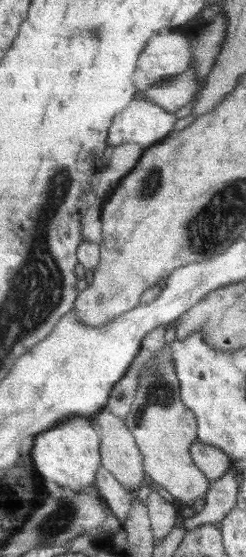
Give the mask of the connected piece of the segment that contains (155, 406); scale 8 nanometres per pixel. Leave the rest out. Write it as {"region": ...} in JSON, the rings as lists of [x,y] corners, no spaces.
{"region":[[[175,325],[167,326],[166,346],[160,351],[151,352],[150,359],[144,363],[144,371],[140,375],[140,387],[132,411],[126,416],[125,422],[129,430],[133,431],[136,442],[144,455],[144,466],[152,480],[162,486],[167,492],[174,496],[179,507],[190,506],[199,499],[204,498],[209,491],[210,479],[200,470],[193,459],[190,448],[198,440],[196,413],[189,409],[181,397],[180,379],[176,372],[174,363],[172,343],[176,340]]]}

